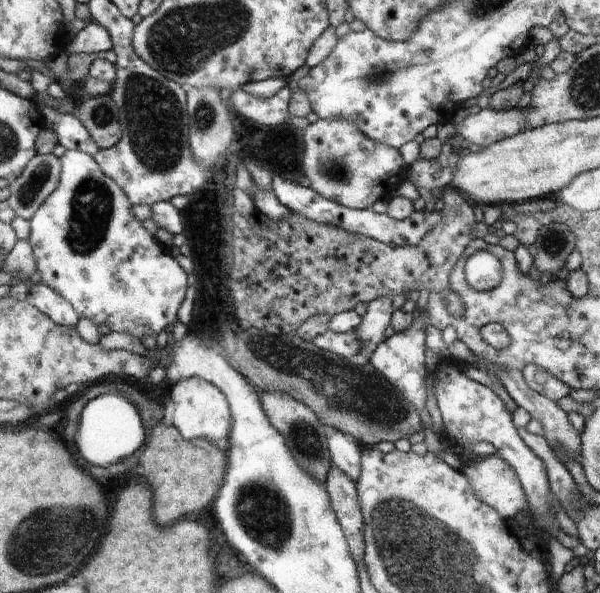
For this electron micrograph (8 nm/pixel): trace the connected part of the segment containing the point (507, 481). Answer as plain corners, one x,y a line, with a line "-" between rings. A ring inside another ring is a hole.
497,454
489,455
483,461
470,463
461,471
470,483
477,495
480,495
482,501
497,509
502,517
515,518
516,514
527,507
527,494
520,482
520,478
513,466

